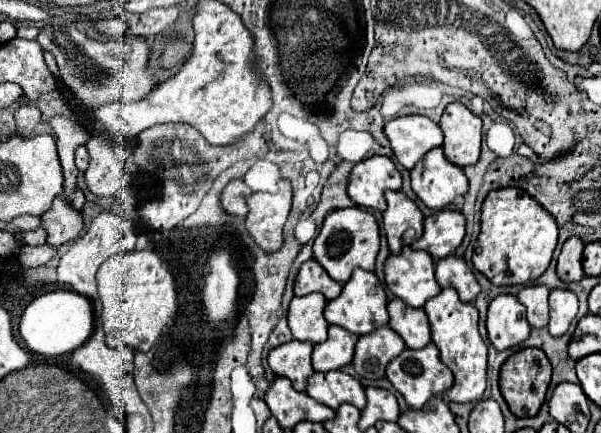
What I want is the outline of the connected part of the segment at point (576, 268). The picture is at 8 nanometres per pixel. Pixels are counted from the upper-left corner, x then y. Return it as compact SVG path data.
M577 237L565 241L557 261L557 275L563 283L577 283L585 277L581 267L581 255L583 255L583 243Z

